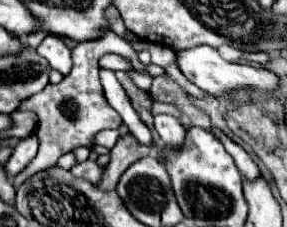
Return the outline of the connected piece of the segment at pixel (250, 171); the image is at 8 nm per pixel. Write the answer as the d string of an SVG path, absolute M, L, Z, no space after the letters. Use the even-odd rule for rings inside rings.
M213 128L213 132L215 132L215 136L223 142L225 150L233 156L233 160L235 160L235 164L237 164L239 172L241 172L247 180L255 180L255 178L259 176L259 168L257 168L257 164L251 160L251 156L249 156L241 146L237 146L233 140L229 140L227 136L223 136L219 130L215 130L215 128Z

